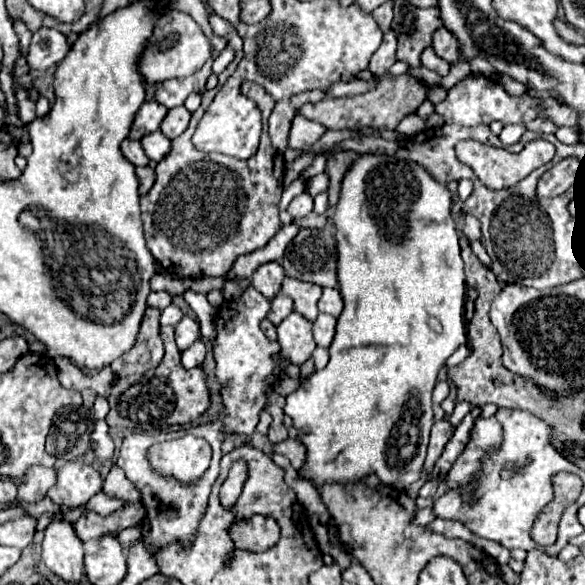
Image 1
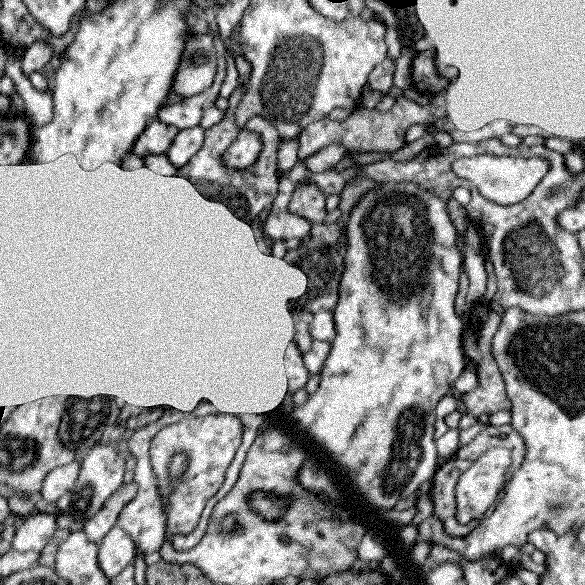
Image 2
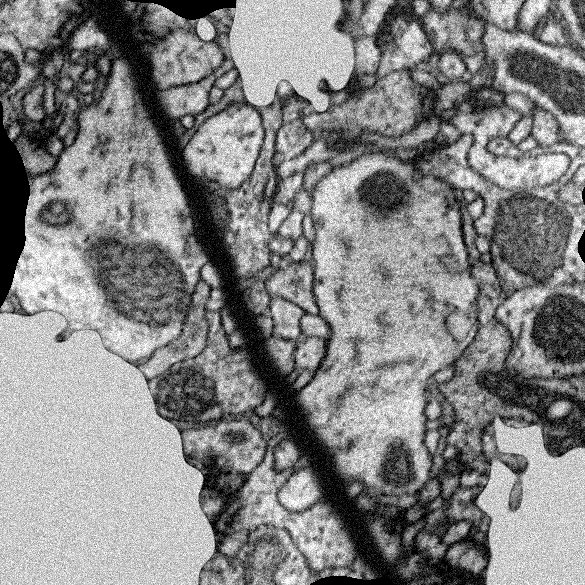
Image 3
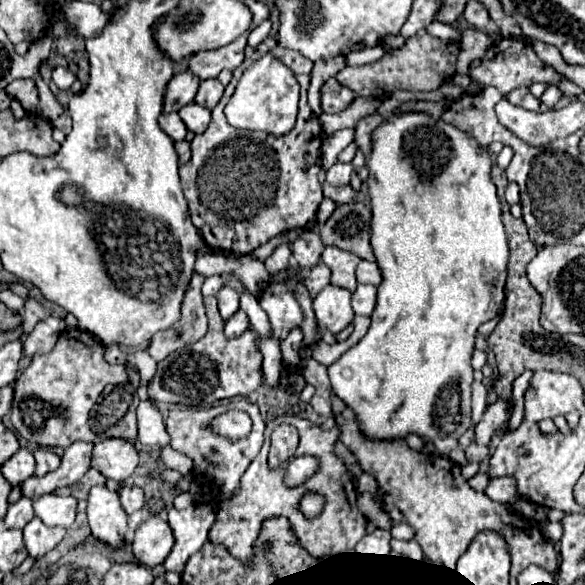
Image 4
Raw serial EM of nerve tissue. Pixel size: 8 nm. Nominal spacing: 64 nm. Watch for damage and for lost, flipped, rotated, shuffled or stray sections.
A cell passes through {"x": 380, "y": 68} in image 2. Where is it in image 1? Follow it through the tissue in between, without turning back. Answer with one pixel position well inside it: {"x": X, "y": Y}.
{"x": 385, "y": 58}

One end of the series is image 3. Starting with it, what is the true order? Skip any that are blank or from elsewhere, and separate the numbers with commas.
3, 4, 1, 2

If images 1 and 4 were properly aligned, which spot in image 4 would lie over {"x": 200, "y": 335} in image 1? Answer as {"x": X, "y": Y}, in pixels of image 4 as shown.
{"x": 241, "y": 306}

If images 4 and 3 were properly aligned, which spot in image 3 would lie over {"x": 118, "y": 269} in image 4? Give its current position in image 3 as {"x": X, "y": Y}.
{"x": 108, "y": 287}

